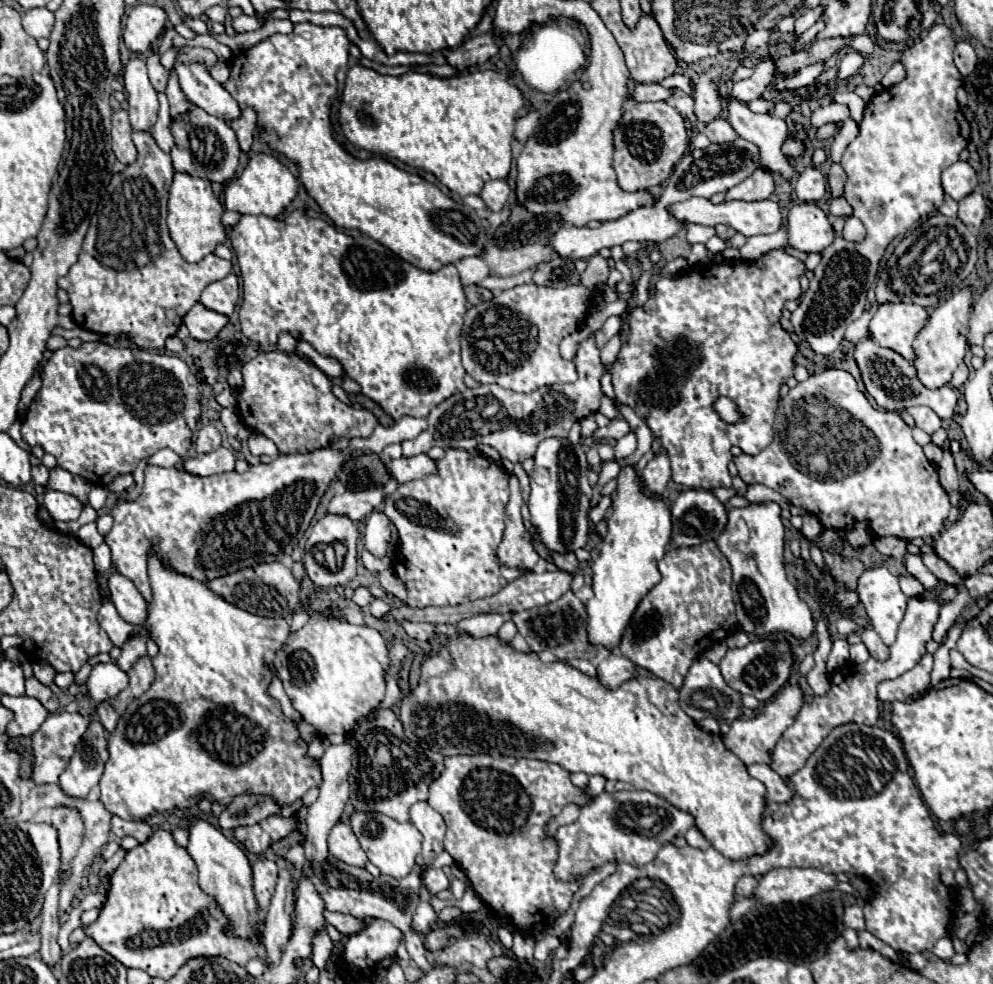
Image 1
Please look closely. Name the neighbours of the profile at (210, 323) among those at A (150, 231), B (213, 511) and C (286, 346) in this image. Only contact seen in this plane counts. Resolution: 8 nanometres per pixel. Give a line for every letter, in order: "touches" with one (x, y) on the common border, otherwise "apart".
A: touches (188, 311)
B: apart
C: apart

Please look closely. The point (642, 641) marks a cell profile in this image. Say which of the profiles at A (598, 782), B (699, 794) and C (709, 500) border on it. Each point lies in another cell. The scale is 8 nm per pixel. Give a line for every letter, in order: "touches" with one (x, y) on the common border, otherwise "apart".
A: apart
B: touches (662, 679)
C: touches (692, 545)

